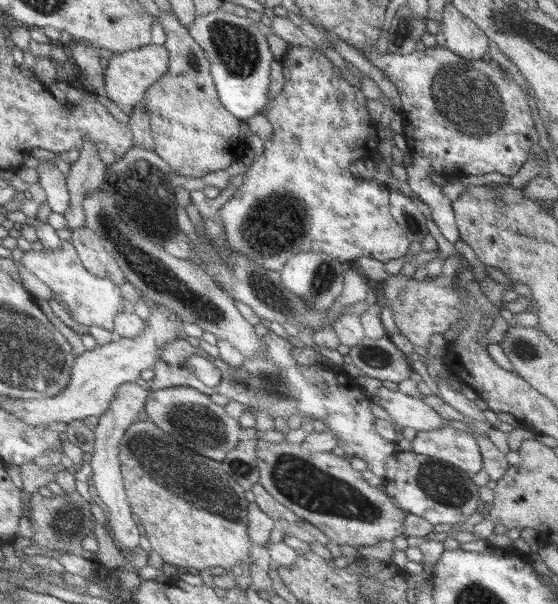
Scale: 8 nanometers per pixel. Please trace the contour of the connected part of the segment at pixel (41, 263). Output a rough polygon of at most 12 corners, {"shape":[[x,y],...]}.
{"shape":[[73,241],[20,261],[84,326],[111,332],[122,287],[92,274]]}

